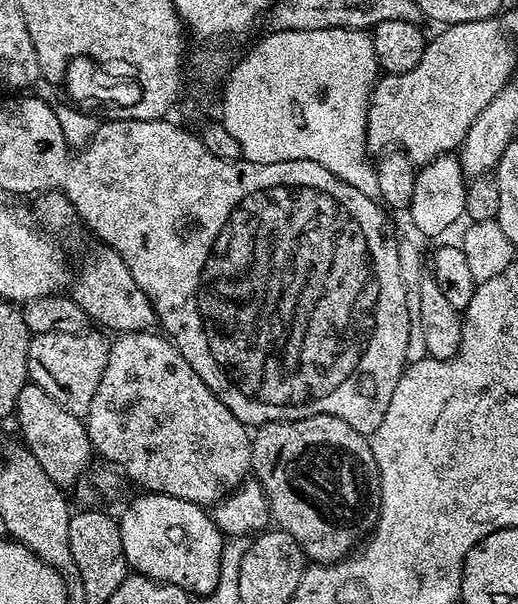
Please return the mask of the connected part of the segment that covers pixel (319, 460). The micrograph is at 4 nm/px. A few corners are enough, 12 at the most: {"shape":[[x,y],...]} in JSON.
{"shape":[[333,415],[259,425],[275,527],[338,563],[376,527],[369,439]]}

